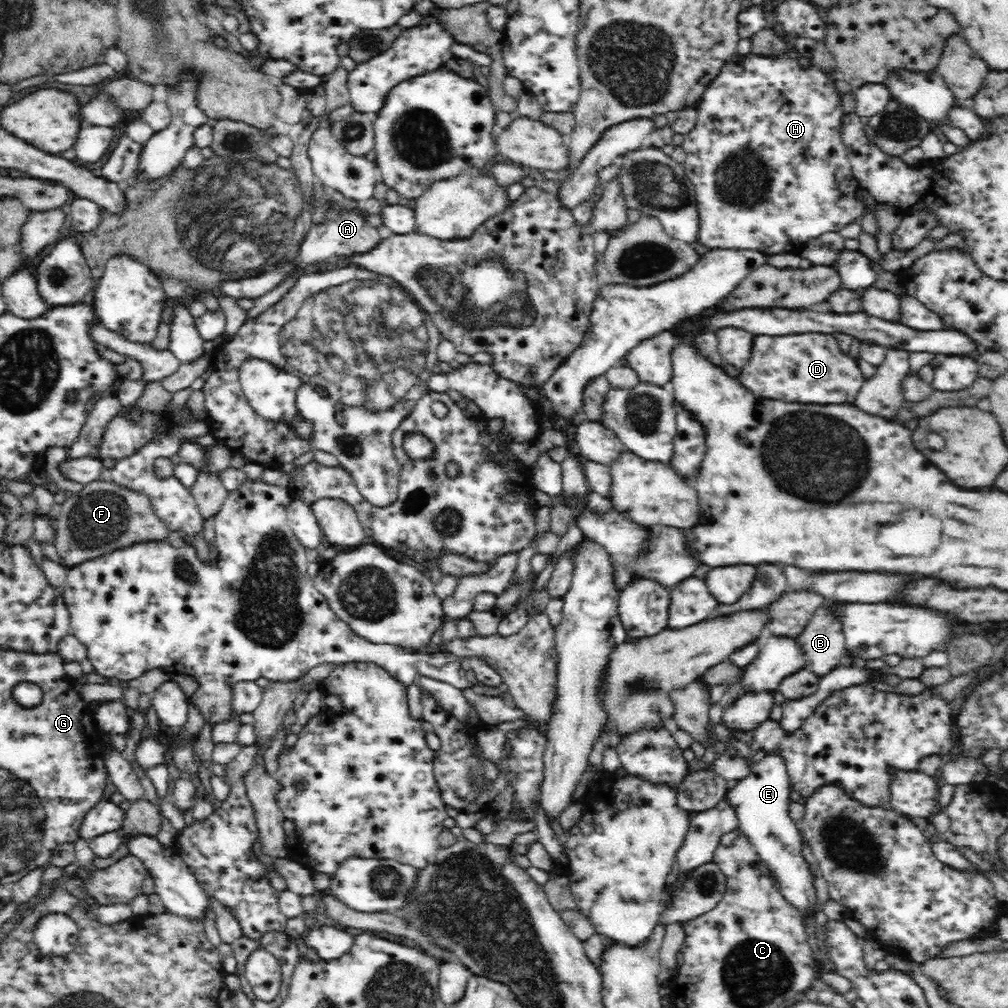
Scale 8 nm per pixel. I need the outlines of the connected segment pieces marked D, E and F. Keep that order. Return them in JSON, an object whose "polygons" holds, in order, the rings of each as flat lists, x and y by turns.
{"polygons":[[[822,331,755,334,749,356,750,360,738,368,736,377,746,389,762,398,822,405,853,404,854,396,865,379,857,361,840,350,832,333]],[[765,756,750,764,750,772,731,783,723,800,735,812,737,828,750,837,752,846,780,879,783,894,799,909,816,906,814,880,810,877,808,863,803,856,805,841,797,825,790,817,789,772,779,756]],[[103,480,91,482,79,492,68,494,67,499,60,504,60,513,54,522,55,531,51,541,60,562,69,569,88,559,103,557,128,546,162,542,169,534,150,510,148,498]]]}

